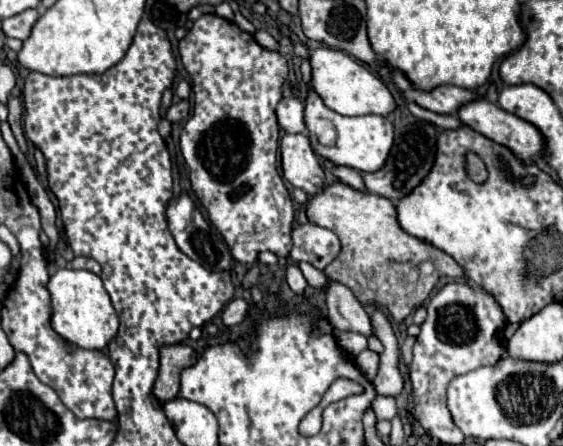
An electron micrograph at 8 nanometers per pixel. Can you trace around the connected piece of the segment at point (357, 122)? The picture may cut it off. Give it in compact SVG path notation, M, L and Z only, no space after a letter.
M309 90L307 104L305 104L305 126L309 130L309 138L313 144L313 150L321 158L329 158L333 164L345 164L359 172L375 172L379 170L387 154L393 146L393 124L387 116L377 114L363 114L363 116L341 116L327 108L321 98Z

